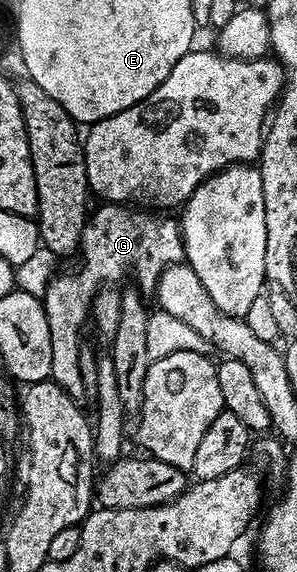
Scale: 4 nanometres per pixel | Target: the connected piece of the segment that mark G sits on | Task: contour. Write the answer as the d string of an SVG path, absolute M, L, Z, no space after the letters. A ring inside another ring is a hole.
M111 202L99 206L101 208L97 212L95 209L85 219L80 234L78 256L84 259L80 272L72 272L69 276L53 275L42 297L46 326L50 327L50 378L77 402L85 399L77 360L82 345L80 327L89 319L92 300L97 292L105 286L119 285L119 280L127 272L132 272L136 279L135 287L141 293L155 293L162 270L184 260L180 225L173 217L172 220L168 217L171 215Z

